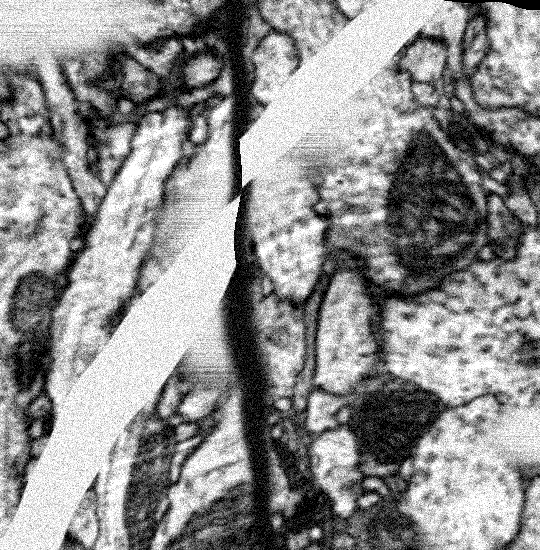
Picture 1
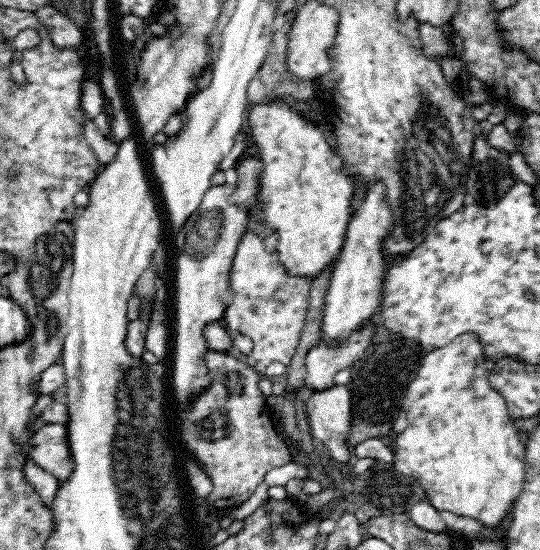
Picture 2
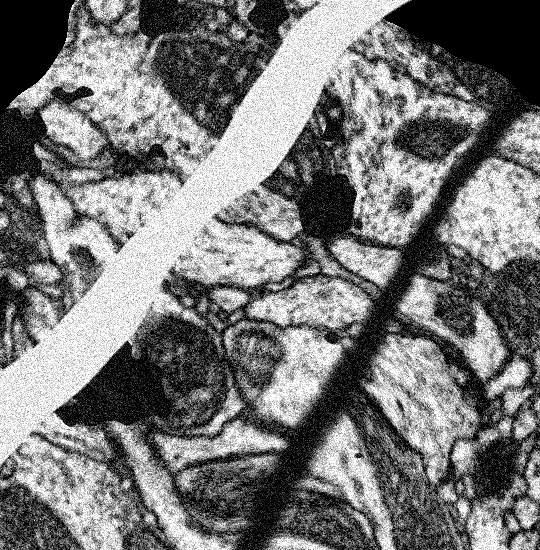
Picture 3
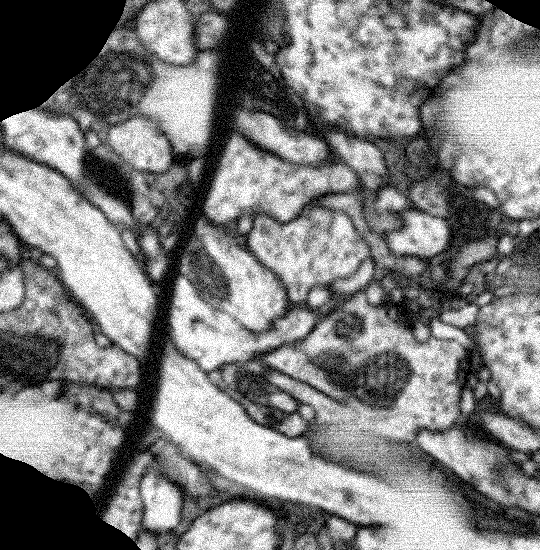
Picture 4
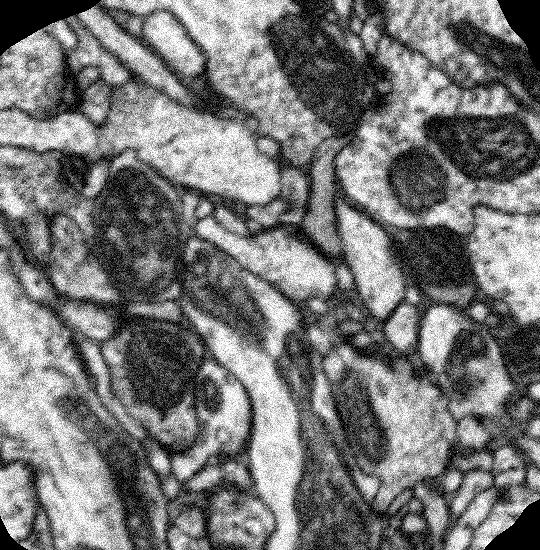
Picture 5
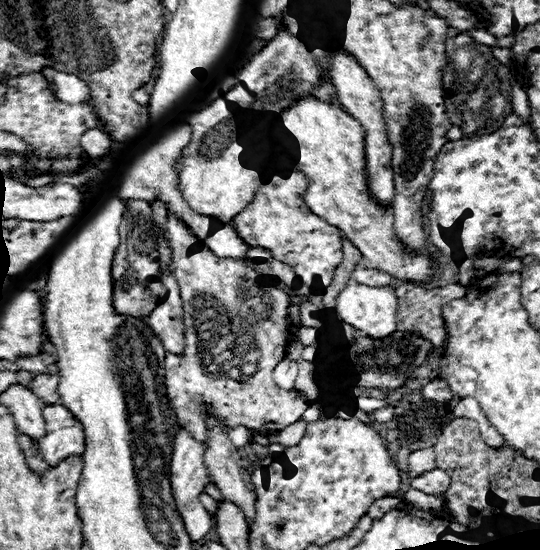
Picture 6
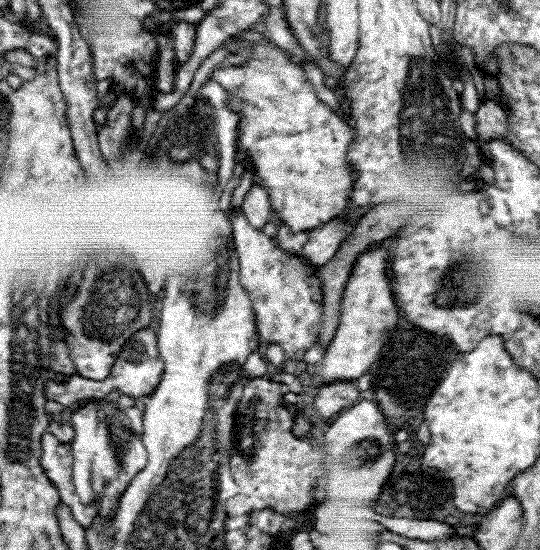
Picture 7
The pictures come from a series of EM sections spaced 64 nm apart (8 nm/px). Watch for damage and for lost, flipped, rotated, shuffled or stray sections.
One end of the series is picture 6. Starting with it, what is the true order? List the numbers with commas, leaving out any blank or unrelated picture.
6, 4, 2, 1, 3, 7, 5

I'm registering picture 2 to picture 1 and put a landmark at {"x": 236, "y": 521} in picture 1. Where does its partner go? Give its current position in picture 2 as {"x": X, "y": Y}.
{"x": 201, "y": 491}

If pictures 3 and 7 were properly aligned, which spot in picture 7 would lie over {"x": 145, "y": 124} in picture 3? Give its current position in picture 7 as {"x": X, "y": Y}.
{"x": 376, "y": 90}

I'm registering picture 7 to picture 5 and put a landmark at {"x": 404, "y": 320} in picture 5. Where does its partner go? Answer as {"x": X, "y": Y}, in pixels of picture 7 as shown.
{"x": 338, "y": 402}

